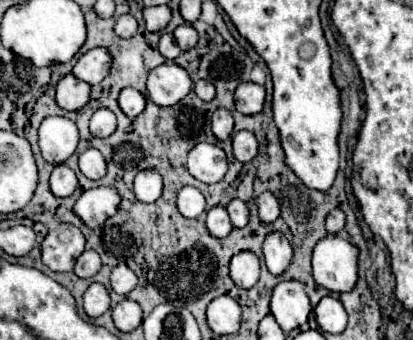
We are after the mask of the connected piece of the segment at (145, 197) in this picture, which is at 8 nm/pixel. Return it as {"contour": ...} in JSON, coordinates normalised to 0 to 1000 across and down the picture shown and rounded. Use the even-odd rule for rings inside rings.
{"contour":[[[375,497],[337,503],[327,521],[327,574],[346,597],[370,597],[395,568],[395,526]]]}

